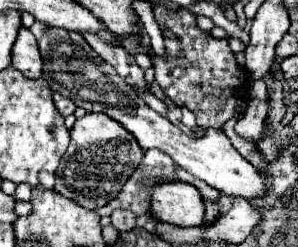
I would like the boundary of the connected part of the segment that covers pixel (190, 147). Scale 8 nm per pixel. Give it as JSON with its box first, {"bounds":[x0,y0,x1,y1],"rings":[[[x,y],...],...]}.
{"bounds":[39,27,265,199],"rings":[[[49,27],[47,35],[43,35],[43,39],[39,41],[39,49],[43,57],[43,71],[51,71],[51,73],[65,71],[65,73],[83,75],[83,79],[49,79],[51,91],[61,93],[63,97],[71,99],[77,107],[83,107],[85,111],[107,113],[109,117],[117,119],[129,133],[133,133],[133,137],[139,141],[139,145],[145,151],[151,147],[161,149],[179,167],[183,167],[185,171],[189,171],[191,175],[219,189],[225,195],[235,195],[241,199],[263,195],[265,189],[257,169],[231,145],[223,129],[207,129],[205,135],[199,139],[187,137],[177,125],[173,125],[167,117],[161,117],[159,113],[155,113],[127,83],[123,83],[123,79],[115,73],[115,69],[109,63],[105,63],[91,49],[91,45],[87,45],[83,35]]]}

